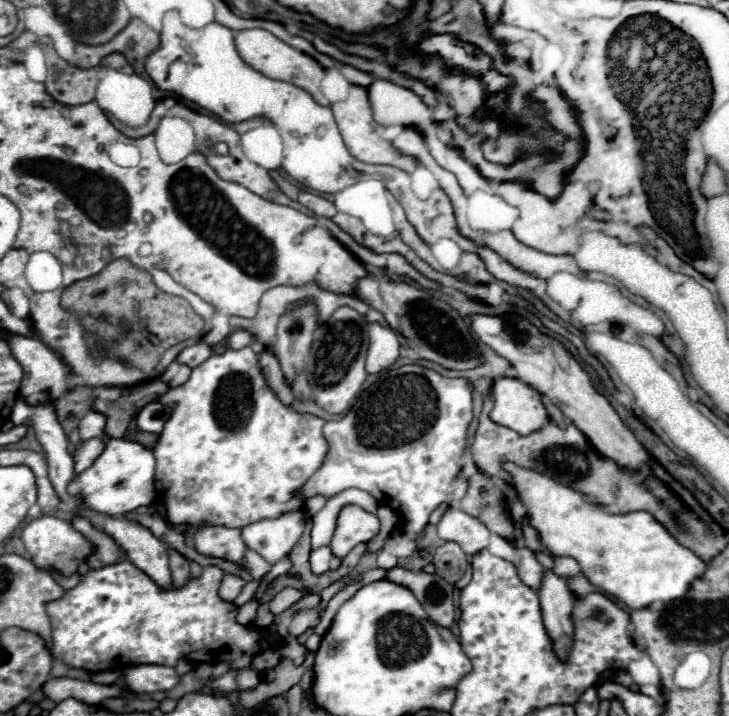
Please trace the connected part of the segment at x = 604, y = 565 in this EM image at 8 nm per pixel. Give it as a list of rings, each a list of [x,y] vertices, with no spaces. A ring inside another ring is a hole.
[[[504,463],[504,471],[512,477],[512,487],[526,507],[530,525],[538,531],[540,543],[554,557],[576,559],[592,585],[616,597],[628,609],[642,609],[654,601],[684,597],[690,583],[706,569],[690,549],[676,543],[676,539],[646,511],[610,515],[588,501],[584,493],[560,485],[560,481],[544,477],[544,473],[532,473],[532,469],[520,469],[512,463]]]

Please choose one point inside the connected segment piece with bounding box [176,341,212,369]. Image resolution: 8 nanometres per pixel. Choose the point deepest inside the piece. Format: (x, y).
(199, 352)

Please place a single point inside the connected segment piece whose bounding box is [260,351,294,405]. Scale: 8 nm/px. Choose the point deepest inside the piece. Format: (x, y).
(270, 367)

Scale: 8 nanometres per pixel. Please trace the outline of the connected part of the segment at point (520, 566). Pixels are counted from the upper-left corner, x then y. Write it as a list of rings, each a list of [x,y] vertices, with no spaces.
[[[516,549],[514,565],[524,585],[528,585],[534,591],[540,589],[540,577],[544,577],[544,567],[536,561],[536,555],[530,549]]]

